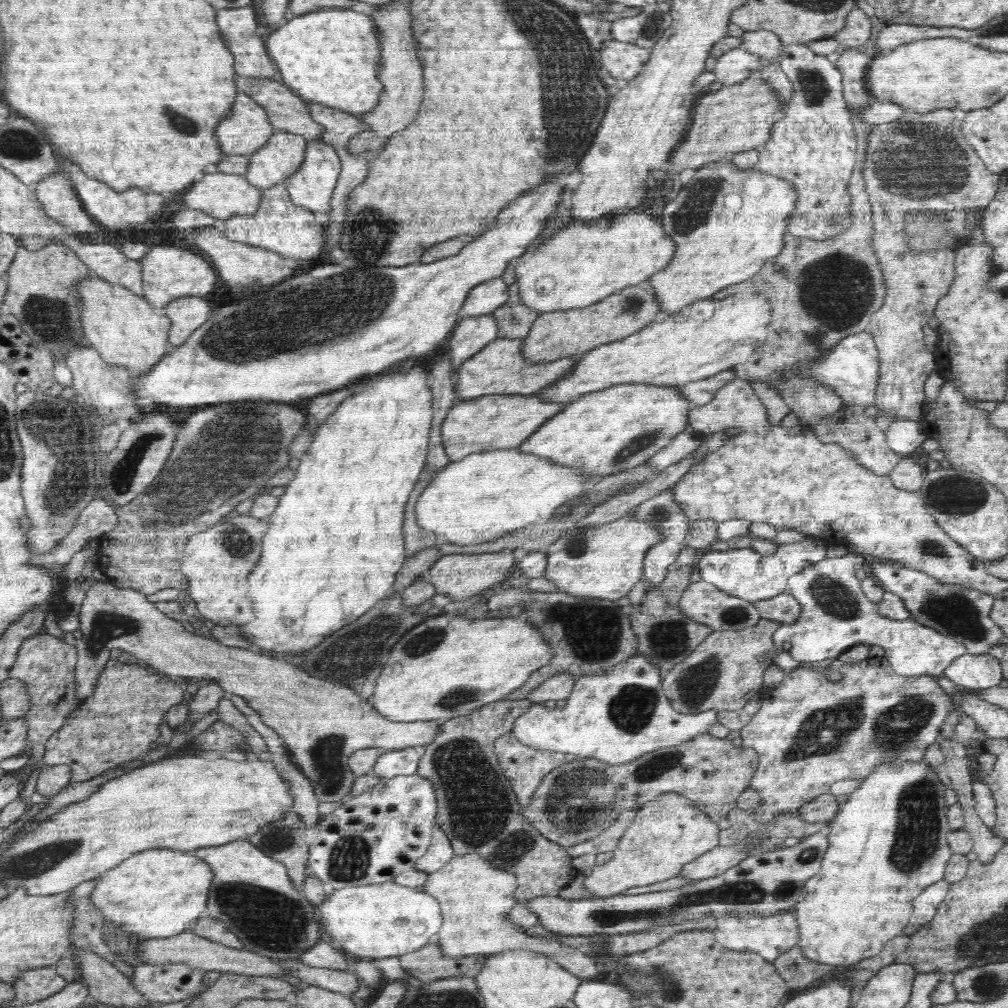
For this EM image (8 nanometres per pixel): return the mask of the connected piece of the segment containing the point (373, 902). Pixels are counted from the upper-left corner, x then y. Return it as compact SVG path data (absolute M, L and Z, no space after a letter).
M393 881L332 890L316 910L321 926L334 938L332 946L350 952L348 956L352 959L388 959L414 952L426 946L430 936L442 926L442 912L436 898Z

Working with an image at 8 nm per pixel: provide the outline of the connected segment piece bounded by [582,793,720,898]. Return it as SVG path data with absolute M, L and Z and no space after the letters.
M680 793L659 794L636 810L632 824L620 838L611 861L593 866L582 886L598 898L611 897L634 886L648 886L679 876L682 868L718 846L720 828Z

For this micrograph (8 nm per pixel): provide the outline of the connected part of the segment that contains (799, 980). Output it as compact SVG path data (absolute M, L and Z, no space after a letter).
M800 945L793 946L780 955L773 964L788 988L811 988L832 976L834 967L806 958Z

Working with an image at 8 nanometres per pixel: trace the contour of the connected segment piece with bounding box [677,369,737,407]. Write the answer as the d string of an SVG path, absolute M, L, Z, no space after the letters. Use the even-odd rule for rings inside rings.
M728 369L708 378L687 382L680 385L677 389L686 397L689 406L704 406L736 375L735 369Z

